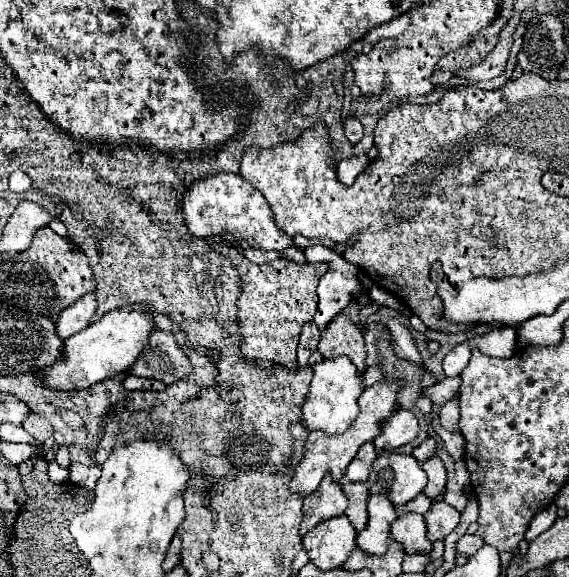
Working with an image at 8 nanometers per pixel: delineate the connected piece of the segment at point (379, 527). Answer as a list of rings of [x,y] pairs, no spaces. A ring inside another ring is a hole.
[[[386,494],[368,498],[368,524],[356,536],[356,546],[370,554],[384,554],[390,544],[390,524],[396,520],[394,504]]]

